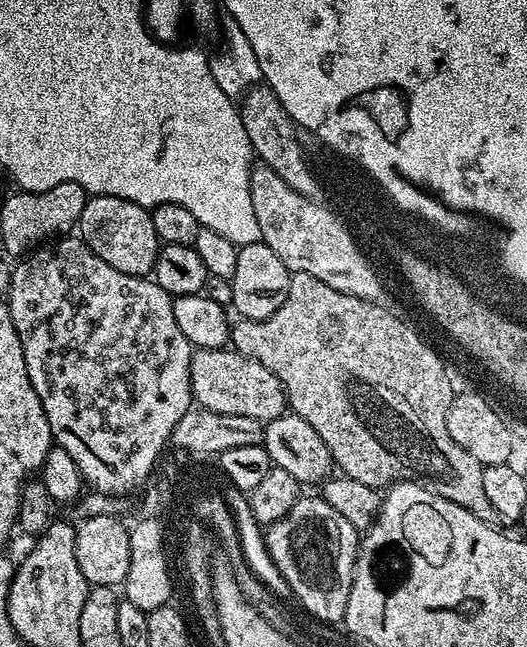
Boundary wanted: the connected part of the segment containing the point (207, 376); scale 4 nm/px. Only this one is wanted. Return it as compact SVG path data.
M227 347L195 349L190 362L190 382L193 401L218 414L238 414L238 418L267 422L283 415L288 408L288 396L282 382L278 382L262 362L254 362L254 358L246 358Z

